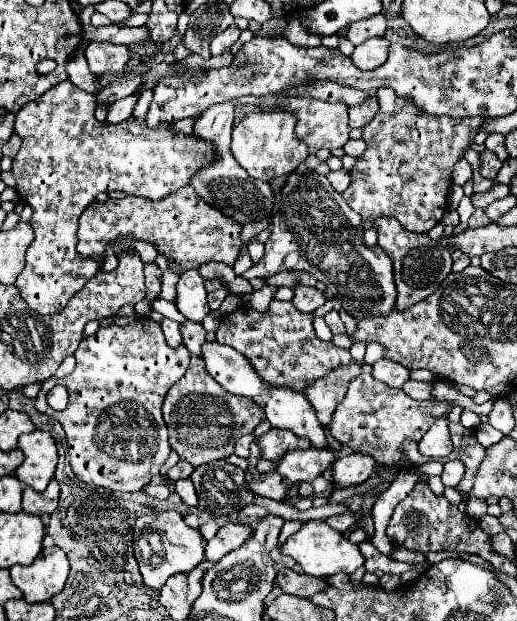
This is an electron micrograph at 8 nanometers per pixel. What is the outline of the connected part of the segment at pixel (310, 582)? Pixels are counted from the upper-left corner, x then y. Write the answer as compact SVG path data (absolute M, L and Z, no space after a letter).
M285 567L277 569L275 583L281 587L283 593L305 597L305 599L313 597L313 593L319 593L321 589L327 587L327 583L323 583L311 575L299 575L293 569L285 569Z

